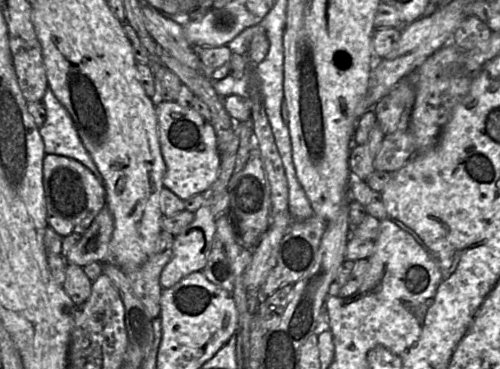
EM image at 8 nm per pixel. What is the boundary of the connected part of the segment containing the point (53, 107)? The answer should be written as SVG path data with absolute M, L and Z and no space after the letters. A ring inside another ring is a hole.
M49 88L41 101L46 110L46 119L39 131L46 154L72 158L82 163L98 179L101 179L101 175L84 147L69 113Z

